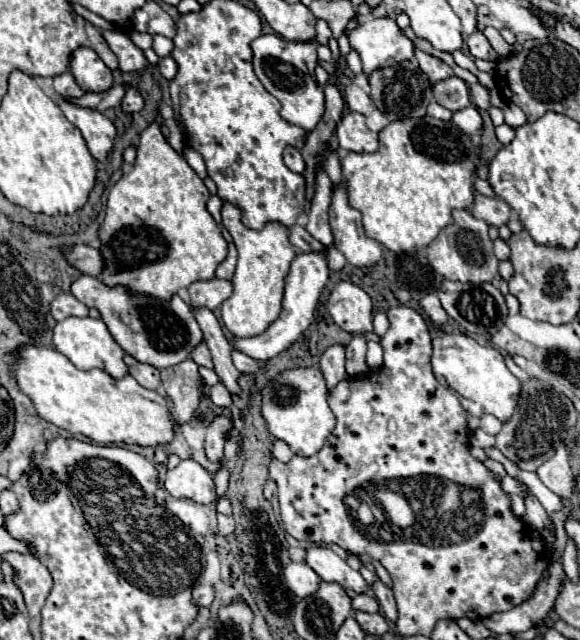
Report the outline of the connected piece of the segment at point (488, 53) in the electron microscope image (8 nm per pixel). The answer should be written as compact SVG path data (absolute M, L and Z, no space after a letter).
M474 32L468 36L466 40L468 50L474 58L482 58L482 60L490 60L490 62L498 62L500 56L494 52L494 48L490 46L490 42L486 40L486 36L482 32Z

